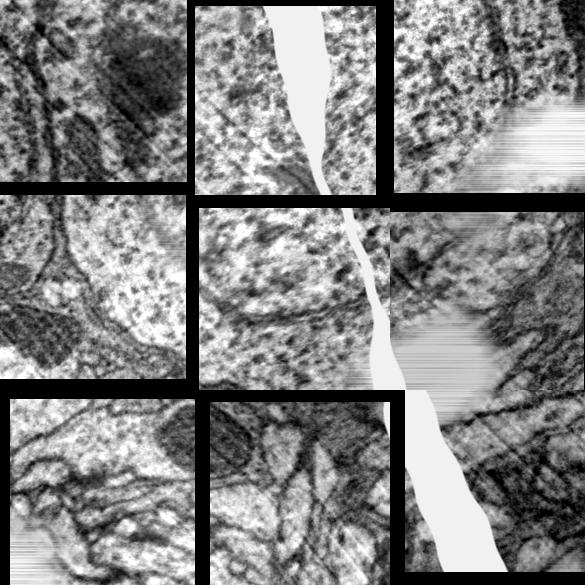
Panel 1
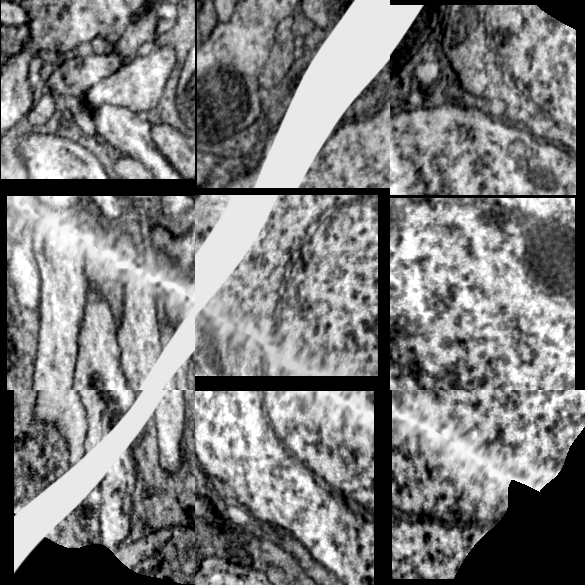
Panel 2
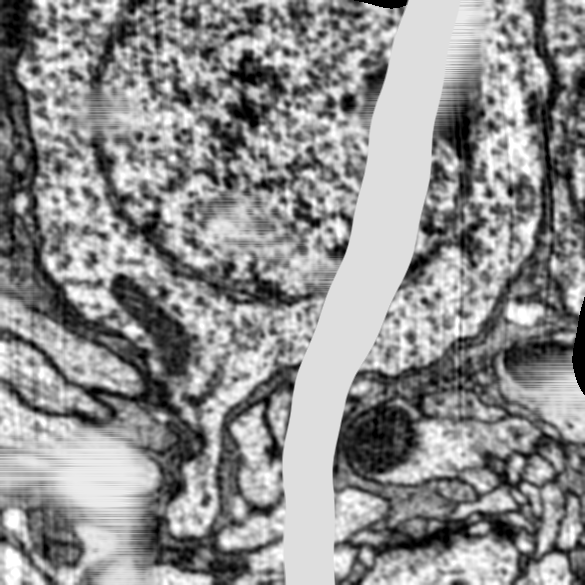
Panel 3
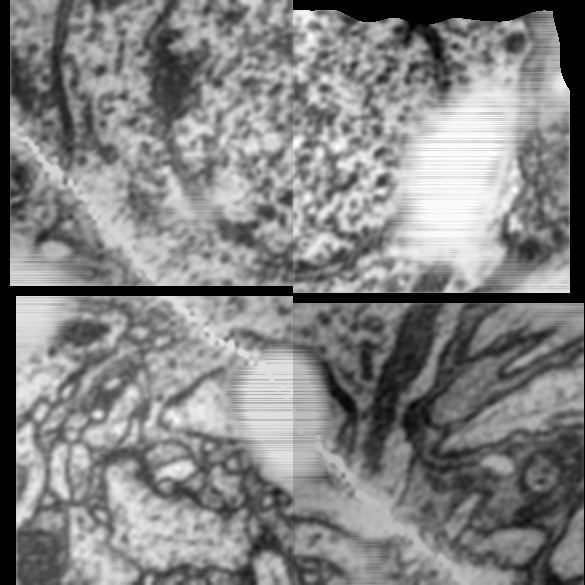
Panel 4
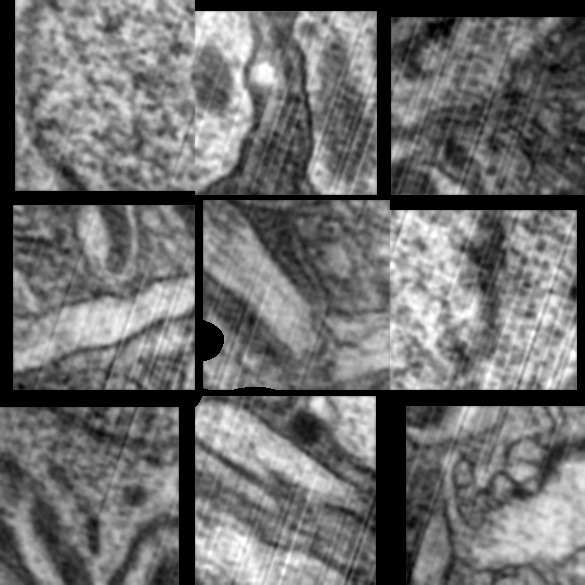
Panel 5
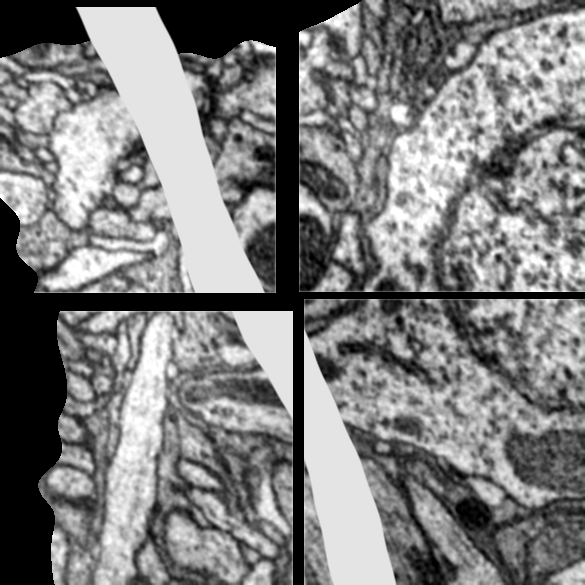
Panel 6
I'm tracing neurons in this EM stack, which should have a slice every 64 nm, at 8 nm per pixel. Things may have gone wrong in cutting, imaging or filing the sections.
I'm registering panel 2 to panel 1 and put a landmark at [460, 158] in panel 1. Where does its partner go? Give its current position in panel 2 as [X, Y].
[315, 432]

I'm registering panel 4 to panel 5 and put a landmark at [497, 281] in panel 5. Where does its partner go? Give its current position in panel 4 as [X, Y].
[165, 97]

